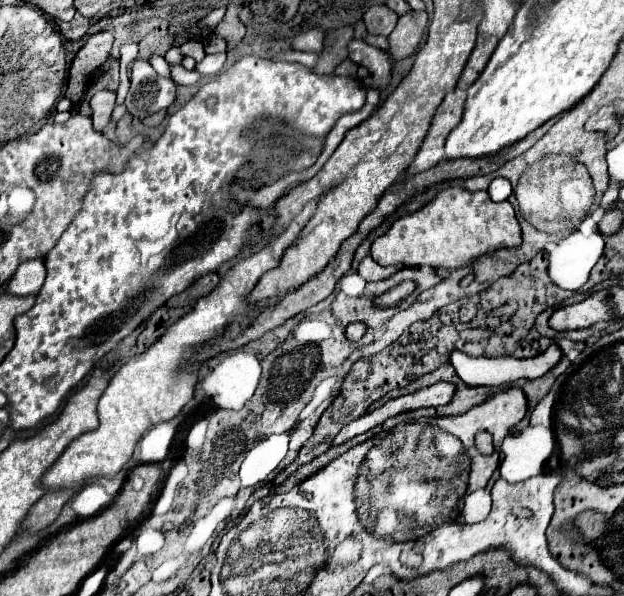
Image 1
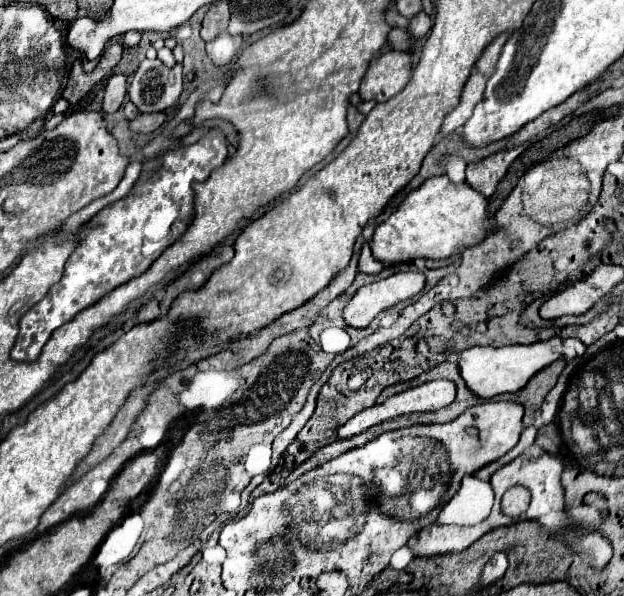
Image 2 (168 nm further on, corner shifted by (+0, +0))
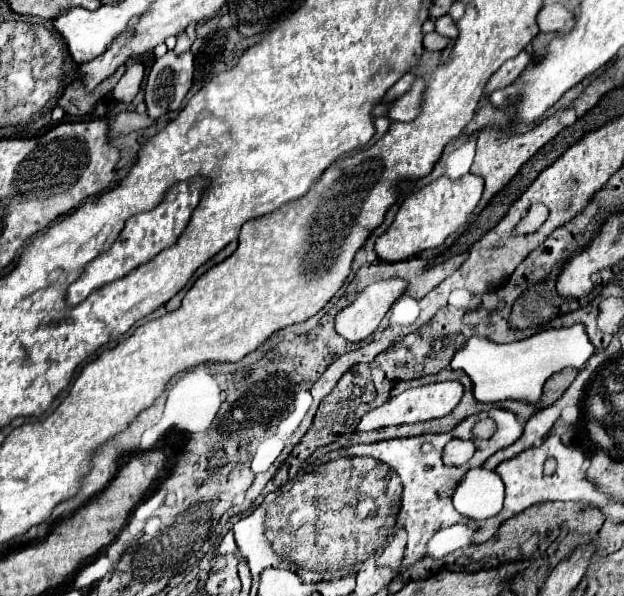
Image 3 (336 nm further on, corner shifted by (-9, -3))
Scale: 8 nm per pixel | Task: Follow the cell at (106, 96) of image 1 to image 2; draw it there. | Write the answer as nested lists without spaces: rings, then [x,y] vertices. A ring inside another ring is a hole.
[[[112,74],[104,88],[104,102],[102,102],[104,112],[114,114],[122,106],[124,96],[126,96],[126,74]]]

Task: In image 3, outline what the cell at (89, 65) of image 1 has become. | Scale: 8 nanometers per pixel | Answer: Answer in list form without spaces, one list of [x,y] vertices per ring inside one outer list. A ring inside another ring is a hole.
[[[125,65],[119,67],[113,75],[109,75],[103,83],[99,83],[93,91],[87,91],[85,89],[85,83],[83,81],[73,81],[65,91],[63,91],[63,97],[59,99],[59,105],[65,109],[65,113],[69,115],[85,115],[89,113],[95,103],[105,97],[113,87],[115,83],[121,79],[121,75],[125,73]]]

